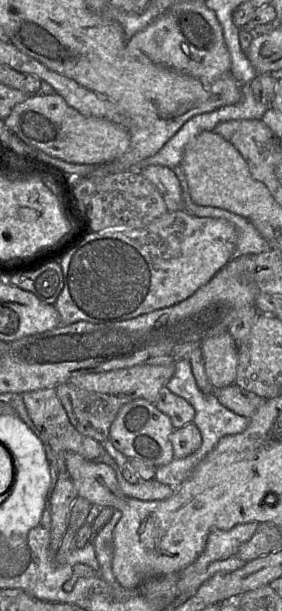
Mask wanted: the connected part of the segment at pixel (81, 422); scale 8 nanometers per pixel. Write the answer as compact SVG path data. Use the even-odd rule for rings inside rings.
M175 363L160 365L137 365L129 368L113 370L109 372L85 374L70 378L54 389L63 406L70 424L82 435L103 442L108 439L110 426L118 410L126 403L145 399L150 403L155 403L161 388L165 387L175 371Z

